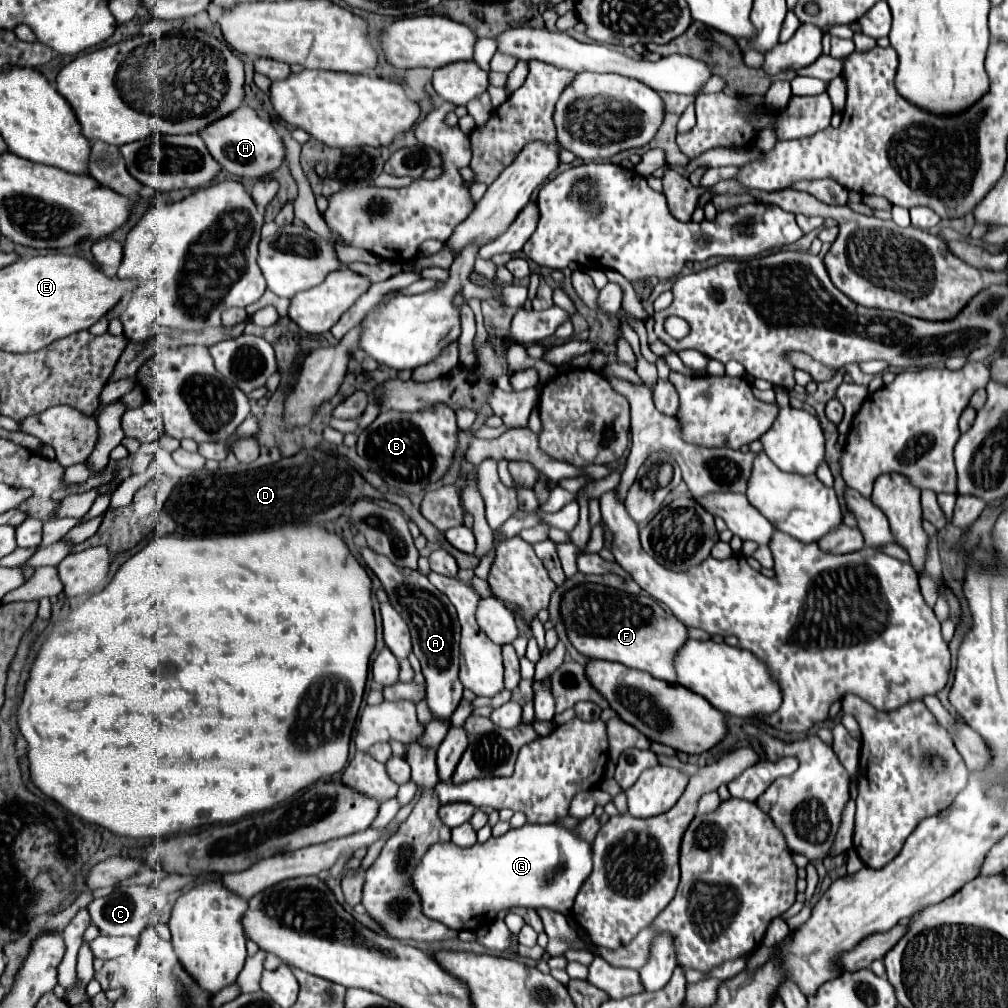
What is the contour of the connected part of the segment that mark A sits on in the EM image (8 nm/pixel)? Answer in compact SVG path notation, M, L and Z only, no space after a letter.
M360 548L360 554L362 554L366 566L382 582L382 586L390 598L390 604L396 608L396 612L406 620L406 624L410 628L414 654L420 660L422 674L426 678L426 702L432 712L432 718L434 720L450 720L462 700L462 690L464 690L464 686L458 680L460 622L456 618L456 608L418 570L398 568L386 556L380 556L370 548Z

